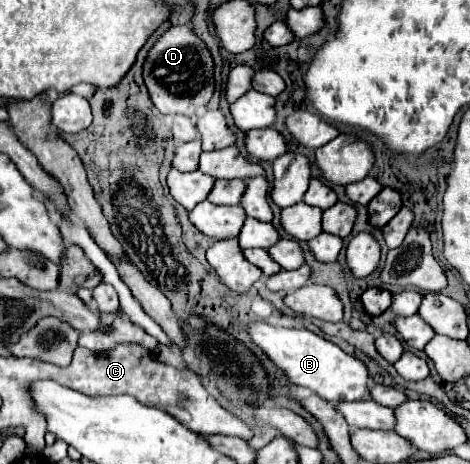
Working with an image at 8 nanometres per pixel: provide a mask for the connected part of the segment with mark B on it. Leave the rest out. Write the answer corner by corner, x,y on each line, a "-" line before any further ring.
250,323
246,333
256,343
256,347
264,351
268,361
272,361
274,367
284,373
284,377
290,383
306,387
316,395
320,395
322,399
328,399
330,403
358,401
364,399
370,391
368,387
370,375
366,365
360,359
346,355
332,341
308,329
288,329
288,327
272,327
268,323

